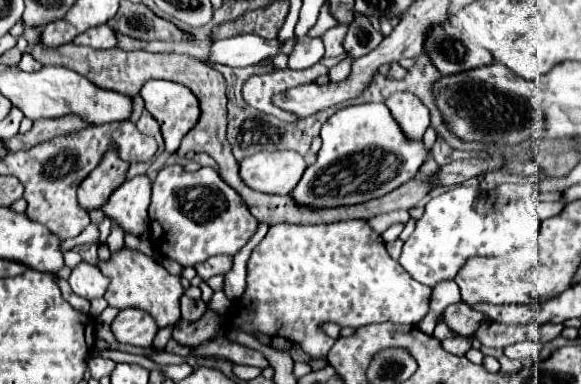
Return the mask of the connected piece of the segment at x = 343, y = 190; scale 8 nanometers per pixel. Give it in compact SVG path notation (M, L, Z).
M360 104L346 106L332 114L320 130L322 148L316 154L316 162L302 174L292 200L300 206L336 208L362 204L402 186L412 180L420 166L428 160L430 150L424 142L412 142L394 122L386 104Z

